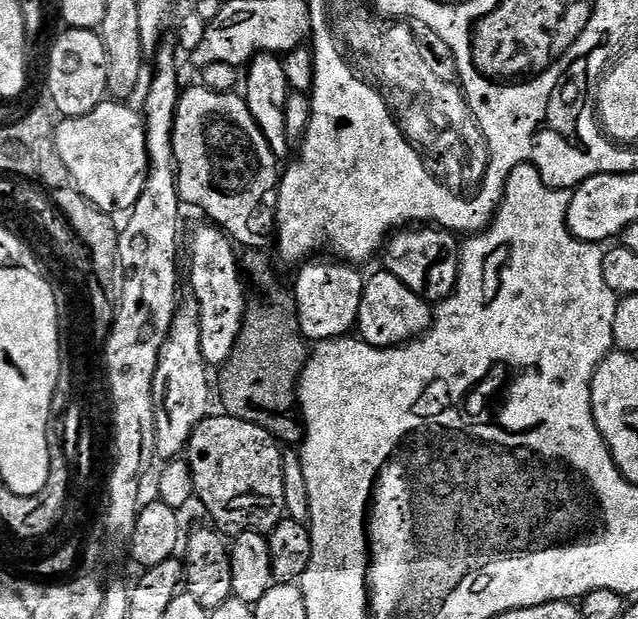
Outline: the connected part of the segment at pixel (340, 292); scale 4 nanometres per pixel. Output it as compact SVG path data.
M306 262L297 269L298 281L292 284L294 301L298 307L298 331L310 342L321 342L324 340L336 340L347 335L346 332L358 323L358 311L360 310L360 298L362 297L362 286L364 276L357 272L357 267L346 262L334 262L338 264L314 264Z

